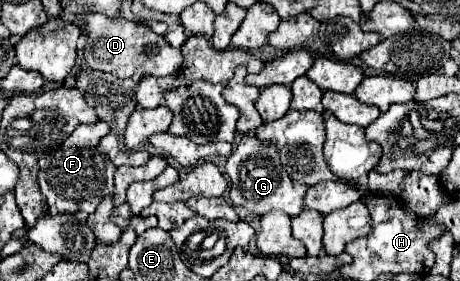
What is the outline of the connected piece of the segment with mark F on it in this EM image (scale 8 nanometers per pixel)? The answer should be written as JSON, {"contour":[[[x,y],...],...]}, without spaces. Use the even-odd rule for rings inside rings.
{"contour":[[[105,122],[79,124],[73,134],[55,150],[45,152],[39,160],[39,186],[47,206],[57,214],[93,214],[101,198],[113,194],[113,174],[117,166],[99,150],[99,140],[109,132]]]}

